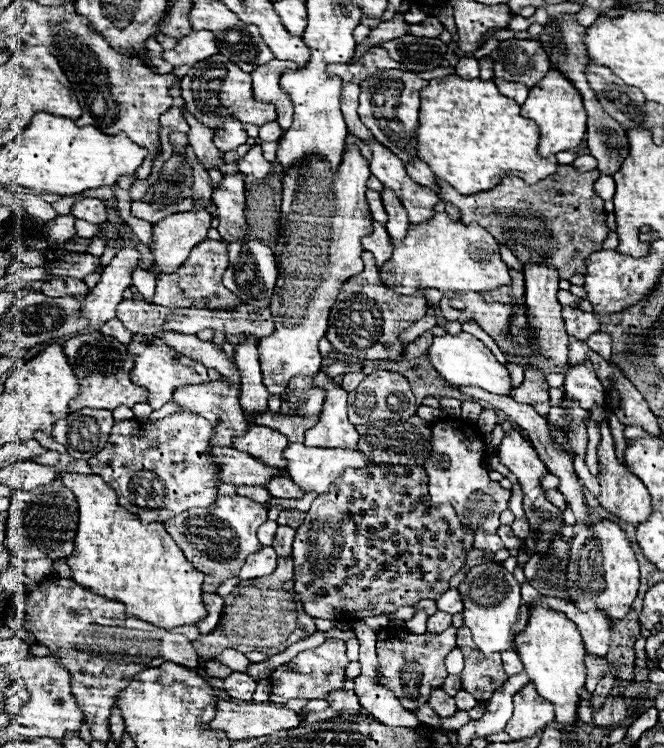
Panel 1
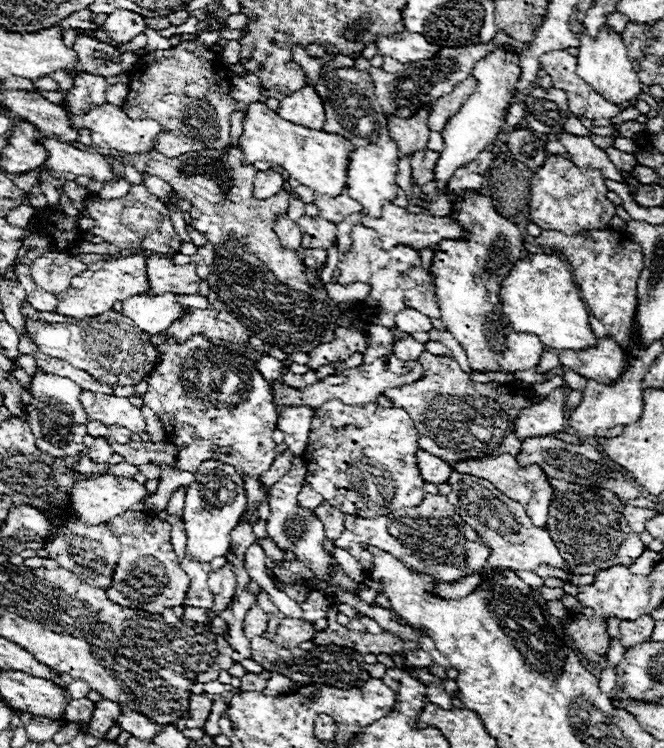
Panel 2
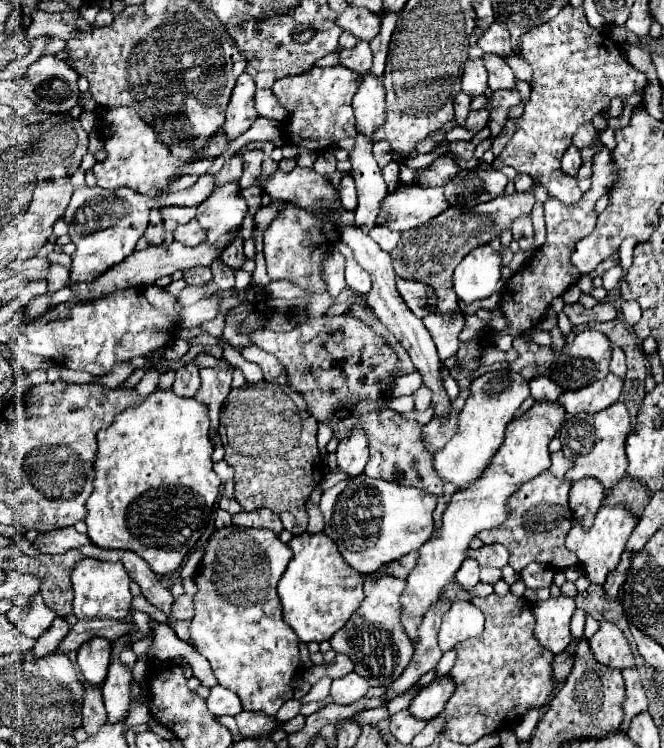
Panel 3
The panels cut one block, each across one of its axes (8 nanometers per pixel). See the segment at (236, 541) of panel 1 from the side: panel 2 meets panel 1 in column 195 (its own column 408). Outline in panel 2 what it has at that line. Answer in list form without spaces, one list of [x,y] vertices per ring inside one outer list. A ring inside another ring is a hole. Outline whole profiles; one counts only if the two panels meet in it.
[[[426,494],[426,500],[420,504],[420,508],[400,508],[378,518],[358,518],[348,514],[344,516],[344,524],[346,530],[336,540],[336,546],[348,550],[364,566],[364,570],[372,566],[372,554],[362,548],[362,544],[390,552],[412,570],[426,572],[438,582],[454,582],[478,572],[480,568],[488,566],[486,560],[492,554],[492,550],[482,544],[476,530],[468,526],[456,514],[456,508],[446,500],[446,496],[440,494]]]

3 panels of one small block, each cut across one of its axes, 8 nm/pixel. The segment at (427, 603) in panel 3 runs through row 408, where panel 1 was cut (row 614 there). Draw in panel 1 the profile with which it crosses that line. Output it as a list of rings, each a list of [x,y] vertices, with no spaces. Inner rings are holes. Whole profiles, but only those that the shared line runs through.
[[[530,602],[530,620],[526,628],[514,636],[516,652],[528,672],[540,696],[550,700],[556,708],[556,724],[564,732],[576,730],[576,706],[578,706],[578,690],[584,688],[586,668],[584,668],[584,642],[580,638],[578,628],[560,612],[550,606]]]

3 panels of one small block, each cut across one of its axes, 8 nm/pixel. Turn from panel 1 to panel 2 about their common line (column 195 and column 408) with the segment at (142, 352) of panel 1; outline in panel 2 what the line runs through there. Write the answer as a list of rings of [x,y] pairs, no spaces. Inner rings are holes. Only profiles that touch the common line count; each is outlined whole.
[[[394,354],[388,356],[380,356],[376,362],[372,364],[360,364],[356,368],[344,370],[340,374],[334,376],[326,376],[324,380],[318,380],[316,384],[308,386],[308,388],[290,388],[284,386],[282,382],[272,382],[272,396],[274,396],[274,404],[286,404],[286,406],[298,406],[298,404],[306,404],[310,408],[320,408],[320,404],[328,402],[328,400],[346,400],[346,404],[370,404],[376,402],[378,396],[382,396],[388,388],[396,388],[396,386],[406,386],[412,384],[416,380],[420,380],[420,376],[424,376],[424,368],[418,360],[398,360]]]

